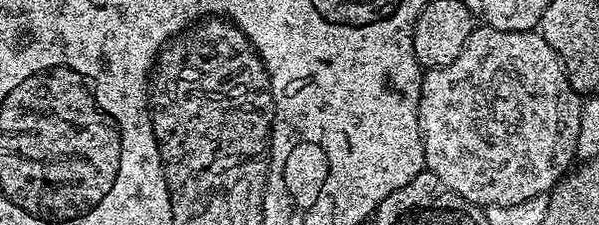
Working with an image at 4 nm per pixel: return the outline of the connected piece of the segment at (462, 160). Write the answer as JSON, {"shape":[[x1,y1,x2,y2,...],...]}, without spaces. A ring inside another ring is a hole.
{"shape":[[476,27,453,63,423,73,419,92,423,160,433,175,469,203,480,207,525,203,525,199,549,194,572,168,582,110,580,94,569,83,563,62,542,33]]}

